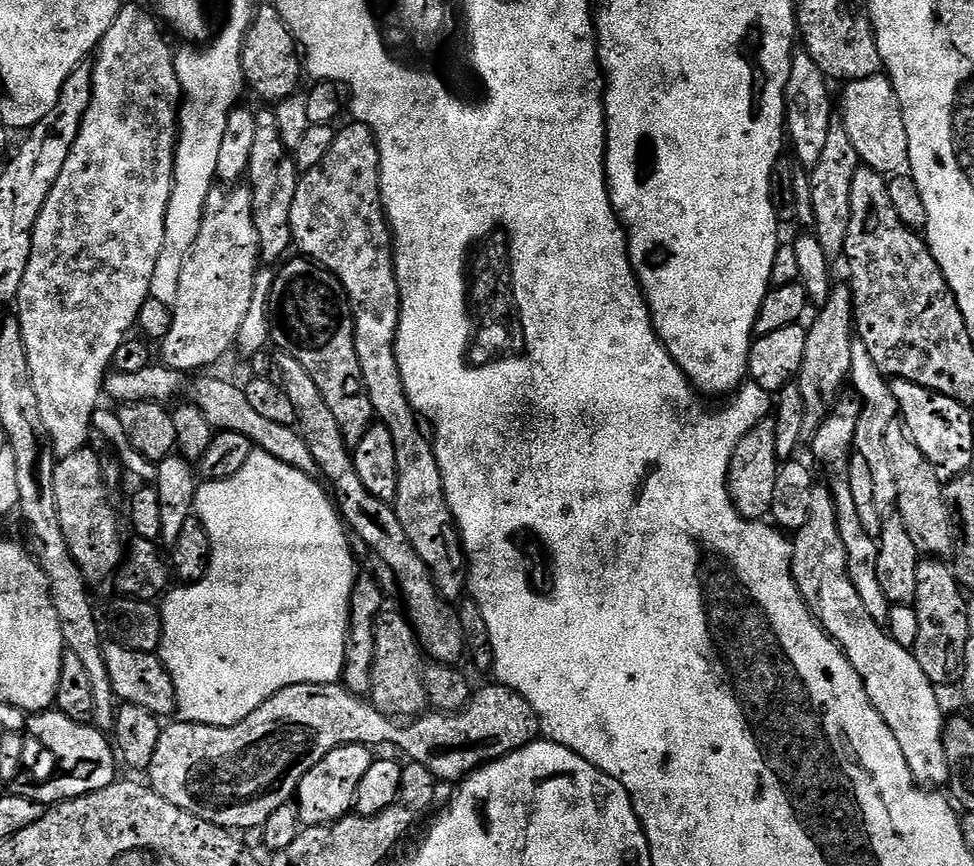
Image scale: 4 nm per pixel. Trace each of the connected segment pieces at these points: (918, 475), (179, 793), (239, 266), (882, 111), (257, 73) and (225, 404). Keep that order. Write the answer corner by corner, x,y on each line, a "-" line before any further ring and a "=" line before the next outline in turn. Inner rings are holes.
893,435
888,441
894,462
894,478
898,482
896,506
898,515
906,522
914,546
928,558
944,558
954,548
954,525
948,503
944,501
944,484
934,474
934,466
925,460
922,450
907,435
=
340,682
286,686
234,726
219,728
187,722
167,725
158,738
146,776
166,802
206,822
229,830
260,830
278,806
295,797
302,778
330,750
344,744
393,744
409,756
411,763
426,766
437,781
459,782
490,761
525,748
541,735
540,720
530,702
499,682
492,682
481,692
479,689
459,712
432,710
407,723
380,712
377,705
354,695
=
212,187
201,232
182,270
180,297
174,305
172,325
159,345
165,367
183,374
199,368
208,370
218,358
233,351
250,304
258,293
256,271
259,268
262,261
251,188
=
868,74
863,78
856,78
853,84
845,86
842,119
850,134
850,142
854,142
854,150
860,155
861,161
875,172
888,176
907,167
909,139
906,136
901,104
891,80
887,75
876,75
=
264,2
260,9
255,9
244,35
241,62
245,85
249,89
253,88
262,99
269,100
269,105
279,104
300,88
302,53
292,32
284,24
284,19
277,14
271,3
=
209,374
202,377
196,384
196,397
194,397
194,400
206,414
206,418
212,424
213,429
244,434
259,449
270,453
276,459
286,462
308,475
313,475
317,471
310,448
306,446
305,440
301,438
299,431
294,426
282,426
281,423
273,422
270,418
263,417
251,405
245,389
216,380

